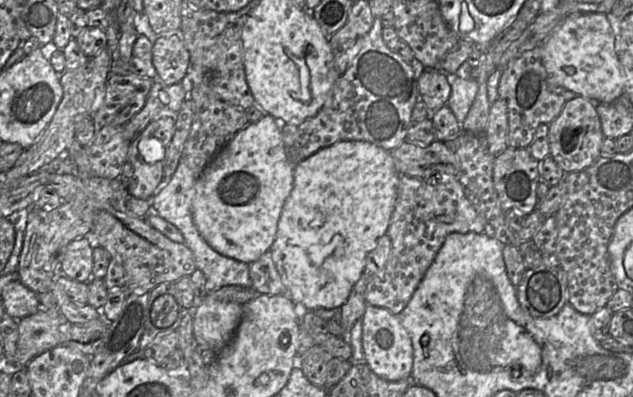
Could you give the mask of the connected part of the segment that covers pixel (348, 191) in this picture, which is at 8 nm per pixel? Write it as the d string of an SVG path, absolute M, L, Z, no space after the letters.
M339 141L329 147L322 148L307 159L294 166L294 184L286 199L278 221L275 240L270 248L272 259L282 282L287 288L287 295L301 308L314 311L319 308L341 308L347 301L355 283L361 277L366 264L367 254L375 249L377 241L386 234L391 215L397 199L399 174L395 169L390 152L366 141Z

